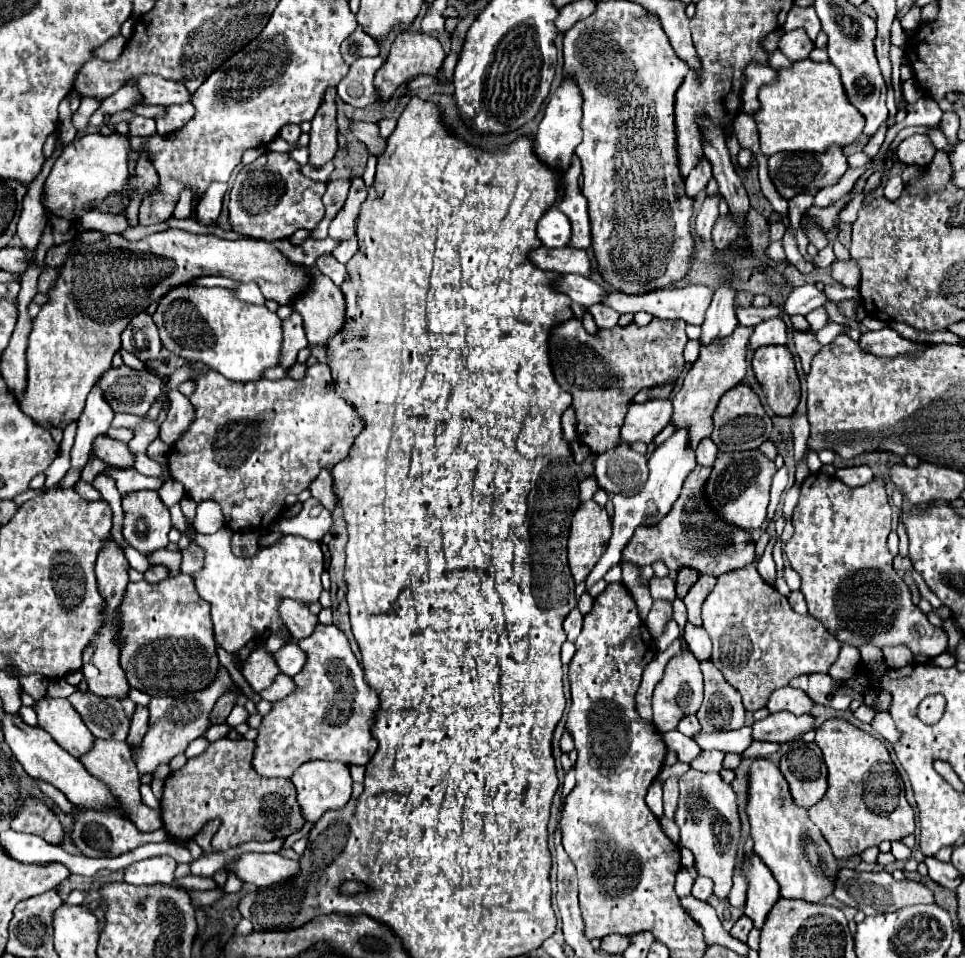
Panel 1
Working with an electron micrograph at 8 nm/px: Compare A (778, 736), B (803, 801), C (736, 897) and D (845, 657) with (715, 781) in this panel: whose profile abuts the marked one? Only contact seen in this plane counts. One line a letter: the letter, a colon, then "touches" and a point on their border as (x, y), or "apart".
A: apart
B: apart
C: touches (731, 885)
D: apart

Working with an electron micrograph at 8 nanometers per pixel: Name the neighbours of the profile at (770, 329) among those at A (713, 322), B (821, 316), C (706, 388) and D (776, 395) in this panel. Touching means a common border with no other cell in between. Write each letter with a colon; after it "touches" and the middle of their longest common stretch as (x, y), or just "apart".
A: apart
B: apart
C: touches (749, 337)
D: touches (770, 344)

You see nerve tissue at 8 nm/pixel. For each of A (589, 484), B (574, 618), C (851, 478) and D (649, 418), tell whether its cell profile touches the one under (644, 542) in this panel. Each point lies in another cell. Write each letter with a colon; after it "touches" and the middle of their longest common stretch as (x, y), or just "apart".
A: apart
B: apart
C: apart
D: apart

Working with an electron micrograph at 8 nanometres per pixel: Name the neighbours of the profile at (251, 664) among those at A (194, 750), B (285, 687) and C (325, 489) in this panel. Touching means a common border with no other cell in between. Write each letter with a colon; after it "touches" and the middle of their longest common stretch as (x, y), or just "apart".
A: apart
B: touches (271, 683)
C: apart

